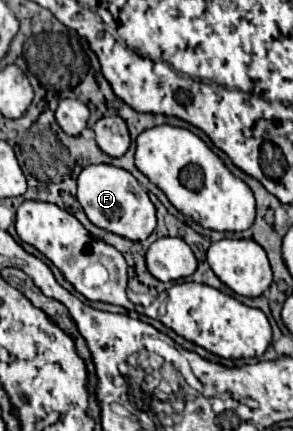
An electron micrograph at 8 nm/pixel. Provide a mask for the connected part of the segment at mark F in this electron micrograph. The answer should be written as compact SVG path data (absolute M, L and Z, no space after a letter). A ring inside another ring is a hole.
M92 164L84 168L78 176L78 202L94 226L132 242L142 242L156 230L156 208L150 202L148 192L122 168L108 164Z

